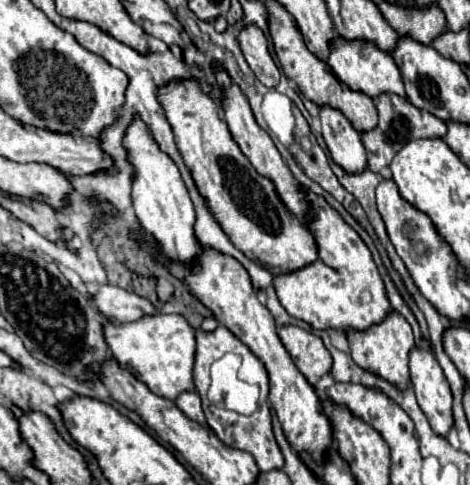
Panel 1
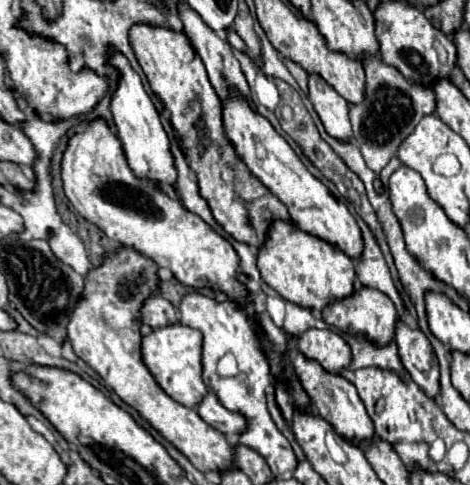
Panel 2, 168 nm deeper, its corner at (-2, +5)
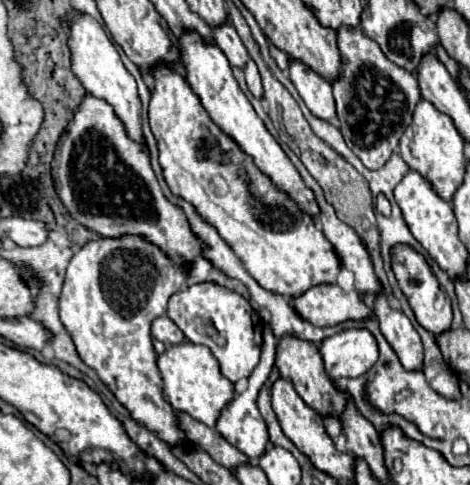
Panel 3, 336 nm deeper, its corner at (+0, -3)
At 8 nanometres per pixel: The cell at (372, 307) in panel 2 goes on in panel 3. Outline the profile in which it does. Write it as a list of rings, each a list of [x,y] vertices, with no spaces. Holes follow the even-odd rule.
[[[320,284],[320,286],[314,286],[304,296],[290,300],[290,304],[294,306],[294,310],[304,320],[312,322],[318,328],[322,328],[322,326],[336,326],[336,324],[346,322],[346,320],[360,322],[360,320],[364,320],[364,316],[372,316],[372,308],[364,304],[364,300],[360,298],[360,294],[356,290],[346,292],[340,286],[336,286],[336,284]]]

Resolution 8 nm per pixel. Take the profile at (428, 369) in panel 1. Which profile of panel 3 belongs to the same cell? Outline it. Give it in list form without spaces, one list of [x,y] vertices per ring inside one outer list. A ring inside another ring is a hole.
[[[380,294],[374,304],[374,314],[380,322],[380,330],[392,350],[396,352],[400,364],[414,372],[414,370],[424,370],[424,348],[418,332],[410,324],[410,320],[398,312],[392,310],[386,302],[386,296]]]

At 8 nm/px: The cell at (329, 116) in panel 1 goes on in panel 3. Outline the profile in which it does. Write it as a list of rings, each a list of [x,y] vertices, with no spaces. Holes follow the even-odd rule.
[[[290,62],[290,80],[296,86],[298,94],[302,96],[308,110],[326,122],[336,118],[336,102],[332,96],[332,86],[318,76],[314,70],[304,66],[302,62]]]

